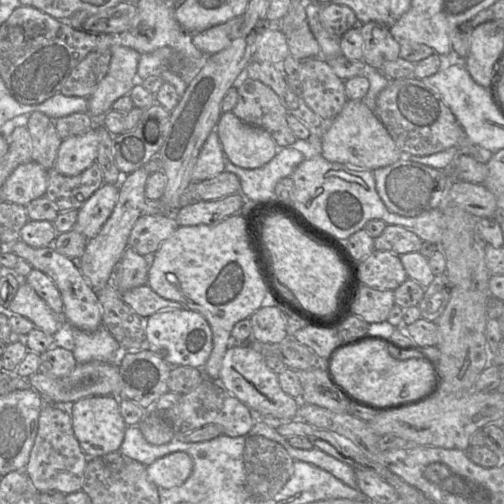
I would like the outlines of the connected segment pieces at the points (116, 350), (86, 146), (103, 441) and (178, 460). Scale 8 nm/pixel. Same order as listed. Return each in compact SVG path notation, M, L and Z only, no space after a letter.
M64 321L60 329L54 334L54 340L55 346L71 351L78 364L91 361L117 363L119 356L122 354L120 344L103 325L94 332L88 332Z
M95 129L64 139L58 149L54 169L65 176L76 176L96 162L98 135Z
M112 395L89 396L73 403L72 428L81 449L89 458L119 451L127 428L119 403L120 400Z
M176 451L146 466L146 471L158 488L172 489L189 478L193 471L193 460L186 452Z

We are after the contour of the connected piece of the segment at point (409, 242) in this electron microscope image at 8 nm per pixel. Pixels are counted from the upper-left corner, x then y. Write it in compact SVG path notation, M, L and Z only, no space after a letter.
M386 225L383 232L374 238L374 249L390 251L396 255L402 255L410 252L418 252L423 240L409 229L399 225Z

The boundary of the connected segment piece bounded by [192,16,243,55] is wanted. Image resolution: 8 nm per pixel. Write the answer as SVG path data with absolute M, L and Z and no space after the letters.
M243 16L215 25L192 35L194 45L205 55L212 55L227 48L240 34Z

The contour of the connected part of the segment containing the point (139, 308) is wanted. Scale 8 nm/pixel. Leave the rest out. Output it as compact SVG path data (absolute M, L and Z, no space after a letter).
M145 284L122 293L123 301L140 317L147 319L152 314L165 308L186 309L182 303L159 296Z

